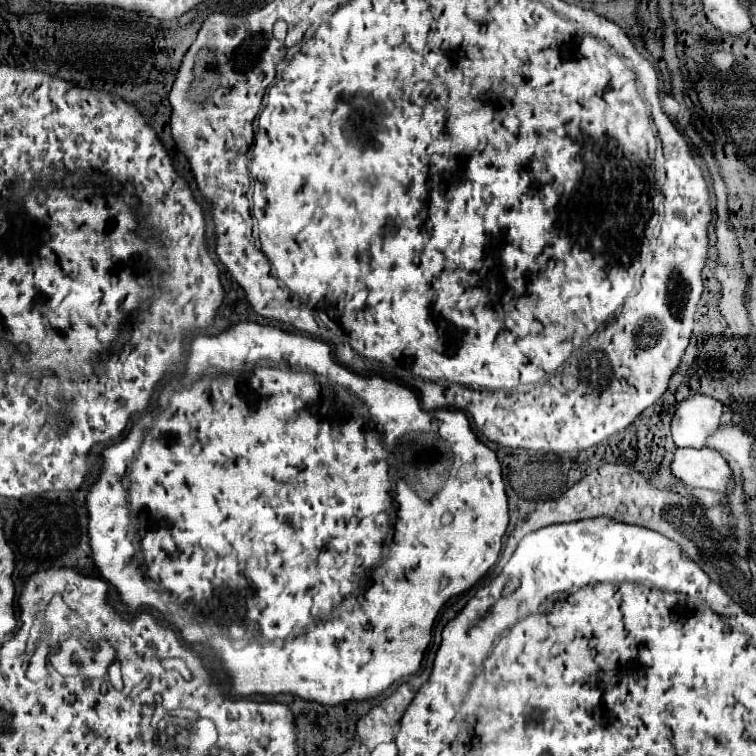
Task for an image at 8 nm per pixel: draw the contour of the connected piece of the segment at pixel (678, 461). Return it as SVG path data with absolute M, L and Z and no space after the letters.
M707 447L677 449L671 469L673 475L687 487L701 487L725 493L733 481L733 471L727 461L717 451L711 451Z

